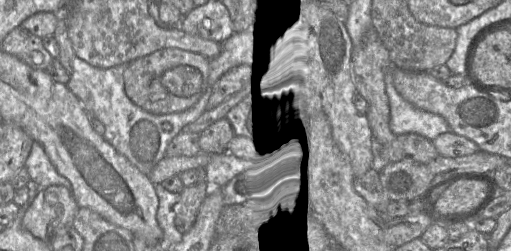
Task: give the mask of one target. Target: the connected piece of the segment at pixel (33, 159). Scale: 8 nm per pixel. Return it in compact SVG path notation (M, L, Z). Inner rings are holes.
M36 141L32 144L25 166L27 167L31 181L39 189L44 189L51 185L60 185L72 191L71 182L57 171L42 145Z

